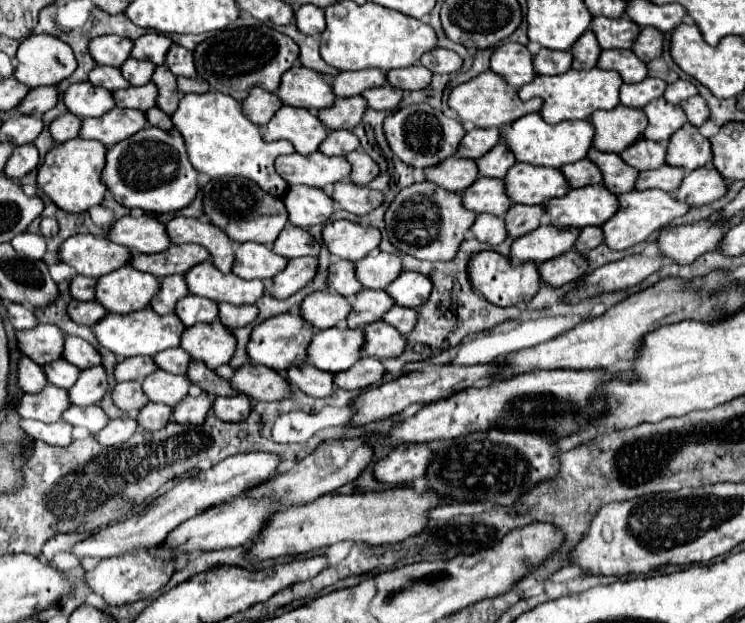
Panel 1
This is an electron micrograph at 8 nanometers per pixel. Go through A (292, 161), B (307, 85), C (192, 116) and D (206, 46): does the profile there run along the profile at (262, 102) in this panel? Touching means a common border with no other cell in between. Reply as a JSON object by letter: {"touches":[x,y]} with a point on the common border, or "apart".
{"A":"apart","B":{"touches":[280,98]},"C":{"touches":[247,115]},"D":{"touches":[258,86]}}

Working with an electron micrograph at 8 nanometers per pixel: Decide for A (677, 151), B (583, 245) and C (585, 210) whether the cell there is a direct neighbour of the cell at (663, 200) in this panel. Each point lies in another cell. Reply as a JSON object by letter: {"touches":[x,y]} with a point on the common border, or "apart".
{"A":"apart","B":{"touches":[603,234]},"C":{"touches":[615,213]}}

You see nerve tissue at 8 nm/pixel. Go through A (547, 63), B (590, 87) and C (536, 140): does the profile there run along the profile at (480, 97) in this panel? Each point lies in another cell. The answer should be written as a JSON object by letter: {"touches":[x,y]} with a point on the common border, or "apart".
{"A":"apart","B":{"touches":[531,98]},"C":{"touches":[519,118]}}

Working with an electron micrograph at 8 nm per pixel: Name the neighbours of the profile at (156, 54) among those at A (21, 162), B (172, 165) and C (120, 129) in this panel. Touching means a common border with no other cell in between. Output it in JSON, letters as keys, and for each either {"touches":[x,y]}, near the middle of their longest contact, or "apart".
{"A":"apart","B":"apart","C":"apart"}

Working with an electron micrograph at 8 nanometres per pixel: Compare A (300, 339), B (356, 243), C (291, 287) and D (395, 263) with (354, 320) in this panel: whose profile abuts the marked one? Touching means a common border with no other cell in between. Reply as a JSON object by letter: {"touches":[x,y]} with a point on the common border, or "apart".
{"A":"apart","B":"apart","C":"apart","D":{"touches":[374,288]}}

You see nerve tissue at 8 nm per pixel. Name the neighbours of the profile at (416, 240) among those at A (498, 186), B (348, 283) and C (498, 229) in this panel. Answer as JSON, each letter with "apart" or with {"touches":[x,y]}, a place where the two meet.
{"A":{"touches":[466,206]},"B":"apart","C":{"touches":[472,222]}}

